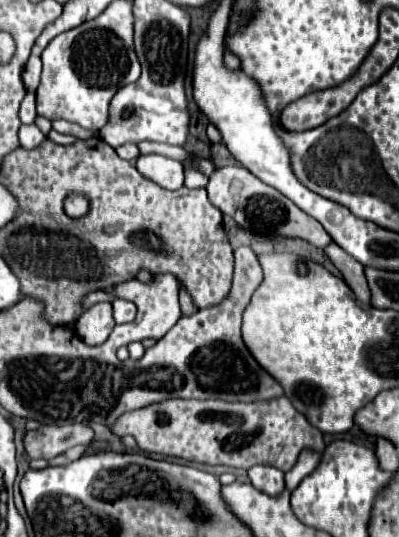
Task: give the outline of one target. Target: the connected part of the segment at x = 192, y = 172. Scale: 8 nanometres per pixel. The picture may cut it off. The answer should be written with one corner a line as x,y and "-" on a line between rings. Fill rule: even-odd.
183,164
183,166
185,166
185,186
187,188
203,188
207,184
207,176
195,164

